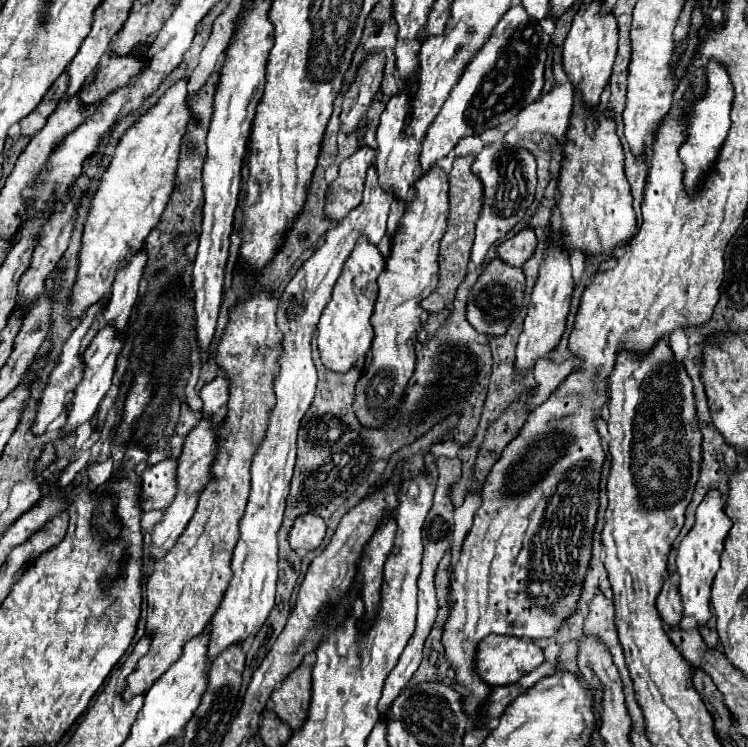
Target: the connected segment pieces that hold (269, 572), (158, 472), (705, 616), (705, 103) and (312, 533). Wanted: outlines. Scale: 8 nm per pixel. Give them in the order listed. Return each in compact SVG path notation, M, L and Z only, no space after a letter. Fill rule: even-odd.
M370 166L366 172L366 188L360 206L356 206L344 220L338 222L336 228L328 230L326 242L318 248L296 272L290 284L284 288L278 306L278 328L282 330L282 352L278 356L278 374L274 378L274 396L276 404L270 410L268 426L264 440L260 442L252 466L250 466L250 498L240 520L240 538L232 556L232 572L234 578L224 594L224 600L210 622L210 662L226 650L234 642L246 640L250 634L256 634L260 626L266 622L272 606L274 606L274 590L278 580L278 542L276 534L282 526L288 486L292 478L292 468L296 460L296 436L300 428L300 420L310 408L310 402L316 392L316 368L310 354L312 332L318 324L318 318L332 296L332 288L342 272L342 264L348 254L354 250L358 236L364 234L368 242L380 242L386 234L386 220L390 212L392 192L386 192L378 184L376 168Z
M168 458L156 466L144 470L140 484L140 508L142 512L164 510L176 494L176 460Z
M710 490L708 498L698 506L696 510L696 524L686 534L686 538L680 542L678 554L676 554L676 568L680 576L680 596L684 606L684 616L696 618L698 626L704 626L712 614L710 614L710 586L712 580L720 568L720 554L724 550L724 540L728 536L732 522L724 514L724 500L718 490Z
M710 62L708 64L708 90L704 94L702 100L694 102L688 110L688 140L684 142L684 146L680 148L680 158L686 166L686 188L692 192L694 186L698 184L698 180L710 172L712 164L716 162L716 154L720 152L720 146L724 142L724 136L728 136L730 130L730 106L732 106L732 82L728 78L728 74L724 72L724 66L720 66L718 62Z
M304 514L300 518L296 518L290 534L288 534L288 542L292 550L316 550L326 534L326 524L318 514Z

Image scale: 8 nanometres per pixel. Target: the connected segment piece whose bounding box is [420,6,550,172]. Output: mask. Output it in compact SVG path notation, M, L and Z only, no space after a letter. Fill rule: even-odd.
M522 6L510 8L496 24L492 36L476 54L476 58L468 62L458 84L452 88L444 106L428 126L420 152L422 172L428 172L430 166L444 158L460 138L496 128L498 124L514 118L524 106L532 104L540 96L544 84L544 62L548 46L550 36L538 26L538 22L528 18Z

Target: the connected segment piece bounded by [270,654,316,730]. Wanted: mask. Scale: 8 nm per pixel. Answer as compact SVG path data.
M308 654L304 662L294 672L288 674L288 678L280 684L280 688L272 692L270 698L274 702L274 712L278 714L278 718L288 722L292 730L296 730L296 726L302 726L304 714L308 710L310 686L312 686L310 674L312 674L314 660L316 656Z

